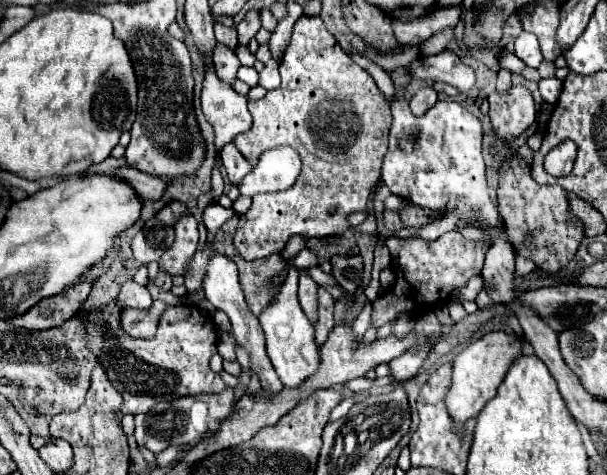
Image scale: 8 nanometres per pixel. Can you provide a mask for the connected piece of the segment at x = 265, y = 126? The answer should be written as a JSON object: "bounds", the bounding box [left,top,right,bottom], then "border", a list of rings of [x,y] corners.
{"bounds":[232,16,392,260],"border":[[[300,16],[294,24],[292,40],[280,62],[280,76],[282,82],[276,90],[268,90],[262,100],[252,100],[248,104],[252,114],[252,128],[244,134],[238,134],[232,142],[252,164],[256,164],[264,150],[290,146],[302,158],[302,172],[294,188],[276,194],[258,194],[252,198],[244,226],[240,226],[234,234],[234,246],[246,260],[256,260],[280,252],[296,234],[302,238],[344,234],[344,230],[350,226],[346,216],[354,210],[366,208],[370,188],[380,180],[380,166],[388,148],[388,128],[392,114],[386,96],[374,84],[372,76],[356,62],[352,62],[352,58],[324,28],[324,22],[318,16]]]}

